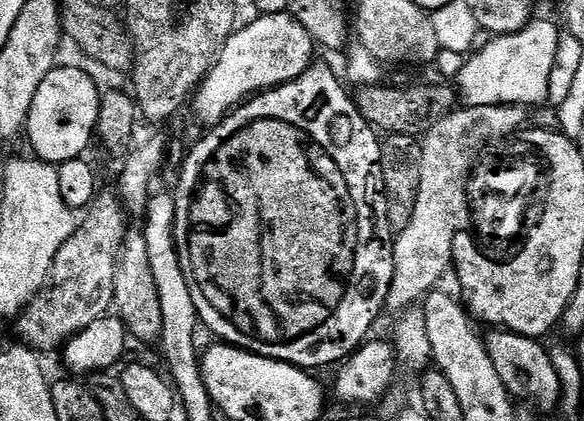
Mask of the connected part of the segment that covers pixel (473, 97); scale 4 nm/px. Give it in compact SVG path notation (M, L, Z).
M535 18L519 32L494 37L484 49L474 51L456 78L461 102L467 107L516 105L527 109L545 104L560 36L559 24L555 23Z

